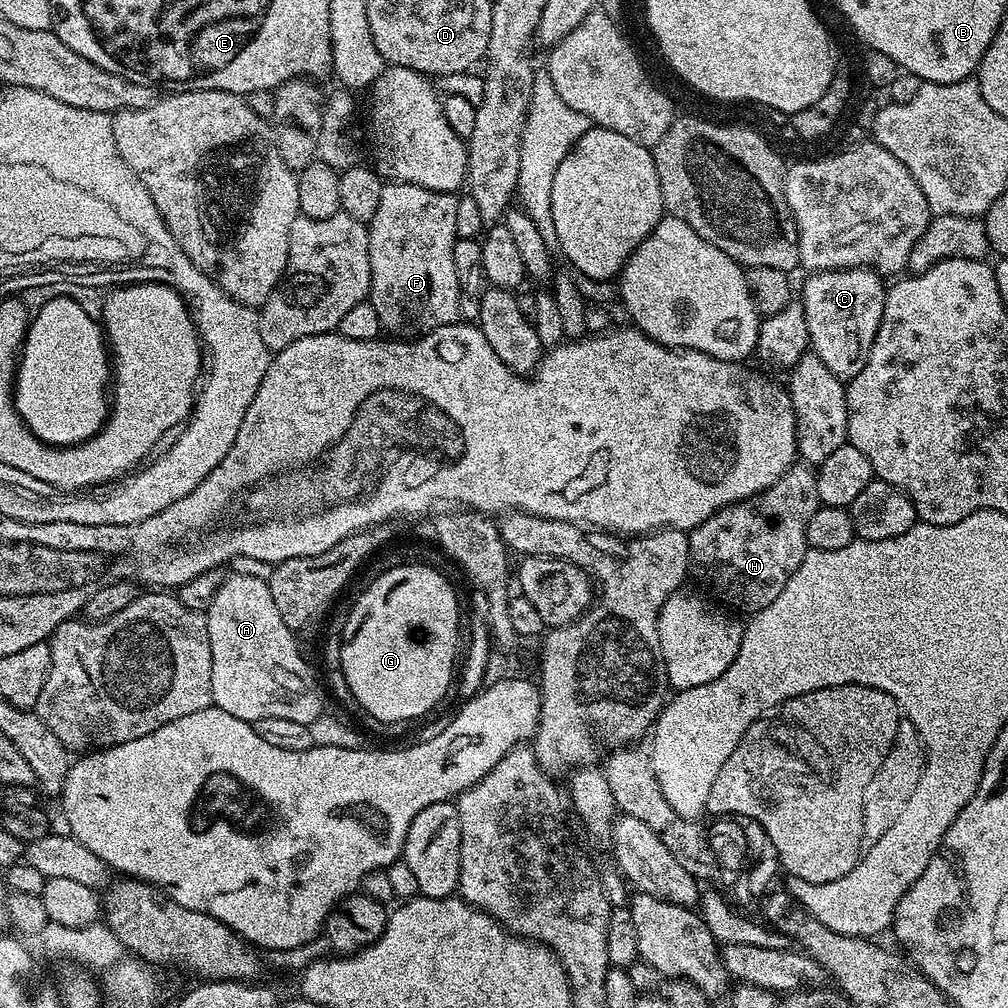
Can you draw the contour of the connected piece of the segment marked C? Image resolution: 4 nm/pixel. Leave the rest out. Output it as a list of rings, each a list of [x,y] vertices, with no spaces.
[[[839,268],[833,272],[813,272],[804,284],[804,313],[811,351],[822,358],[822,363],[845,382],[858,378],[870,346],[882,322],[886,284],[880,273],[871,268]]]

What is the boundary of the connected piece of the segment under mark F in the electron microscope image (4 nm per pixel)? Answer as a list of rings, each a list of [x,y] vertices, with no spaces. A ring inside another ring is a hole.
[[[385,183],[382,199],[378,201],[378,210],[366,226],[370,242],[370,278],[372,279],[368,300],[378,313],[378,322],[385,333],[404,334],[407,333],[404,331],[408,327],[412,327],[416,334],[423,334],[460,320],[458,274],[454,271],[457,207],[458,200],[453,193],[426,190],[422,186],[413,184]]]

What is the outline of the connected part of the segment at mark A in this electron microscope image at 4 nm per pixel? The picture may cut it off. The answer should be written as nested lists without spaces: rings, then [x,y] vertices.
[[[229,573],[204,617],[210,638],[211,696],[215,707],[251,724],[262,718],[281,718],[308,725],[326,712],[321,681],[318,678],[316,681],[313,670],[302,656],[294,638],[295,631],[284,623],[267,580]]]

